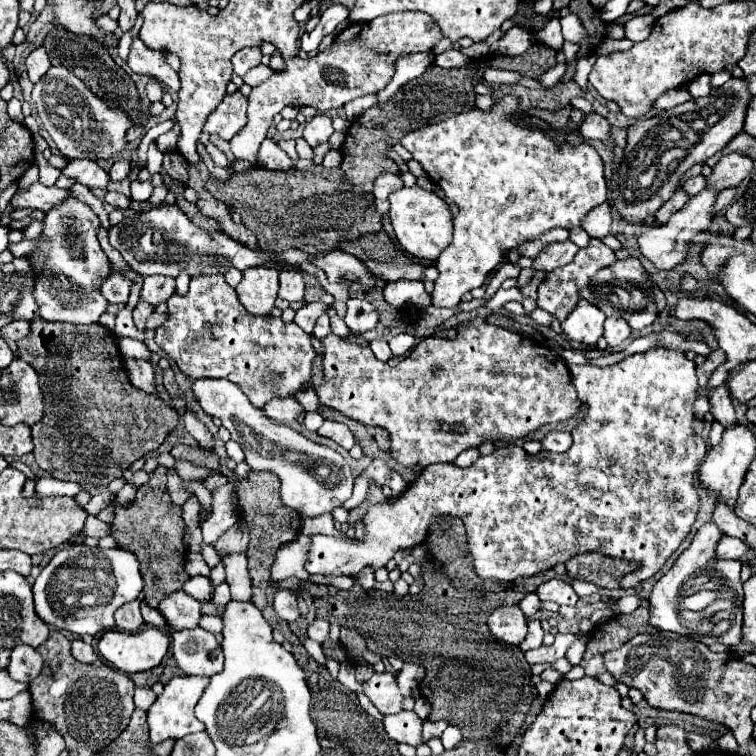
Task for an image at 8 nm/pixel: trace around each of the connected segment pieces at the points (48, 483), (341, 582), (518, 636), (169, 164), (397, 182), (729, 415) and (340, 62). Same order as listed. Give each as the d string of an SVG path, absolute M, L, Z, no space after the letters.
M43 477L37 481L37 493L41 497L53 497L53 495L77 495L81 491L79 485L71 481L57 481L55 477Z
M310 575L309 579L317 584L333 585L338 590L349 590L355 583L353 578L347 576Z
M517 605L497 607L489 615L489 631L503 643L519 645L527 635L527 619Z
M177 151L166 153L163 159L165 172L186 186L189 179L187 163Z
M381 173L375 183L373 183L373 195L375 195L375 207L379 213L387 213L389 211L389 193L401 189L403 183L401 183L401 177L399 175L393 175L393 173Z
M727 381L715 389L703 391L711 399L711 413L713 417L723 423L723 427L733 425L735 419L735 411L733 411L733 403L731 403L731 393L729 393L729 385Z
M417 11L389 13L369 23L351 23L345 31L337 35L333 45L319 55L307 59L289 59L283 71L273 73L271 79L253 87L249 95L247 125L229 141L233 155L247 161L257 159L257 149L267 137L267 129L273 123L273 117L280 113L285 105L311 105L319 111L327 111L339 109L355 97L377 93L389 85L399 57L419 51L433 51L441 37L443 33L435 19L427 13Z

